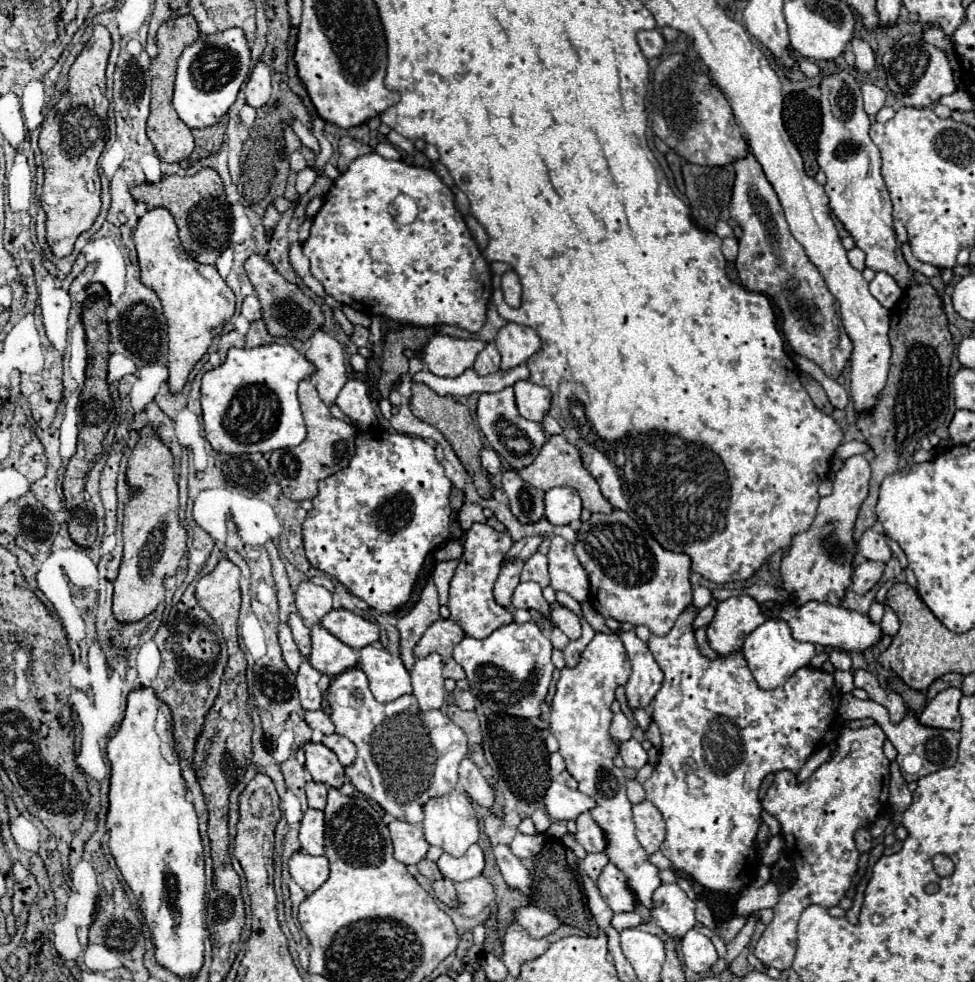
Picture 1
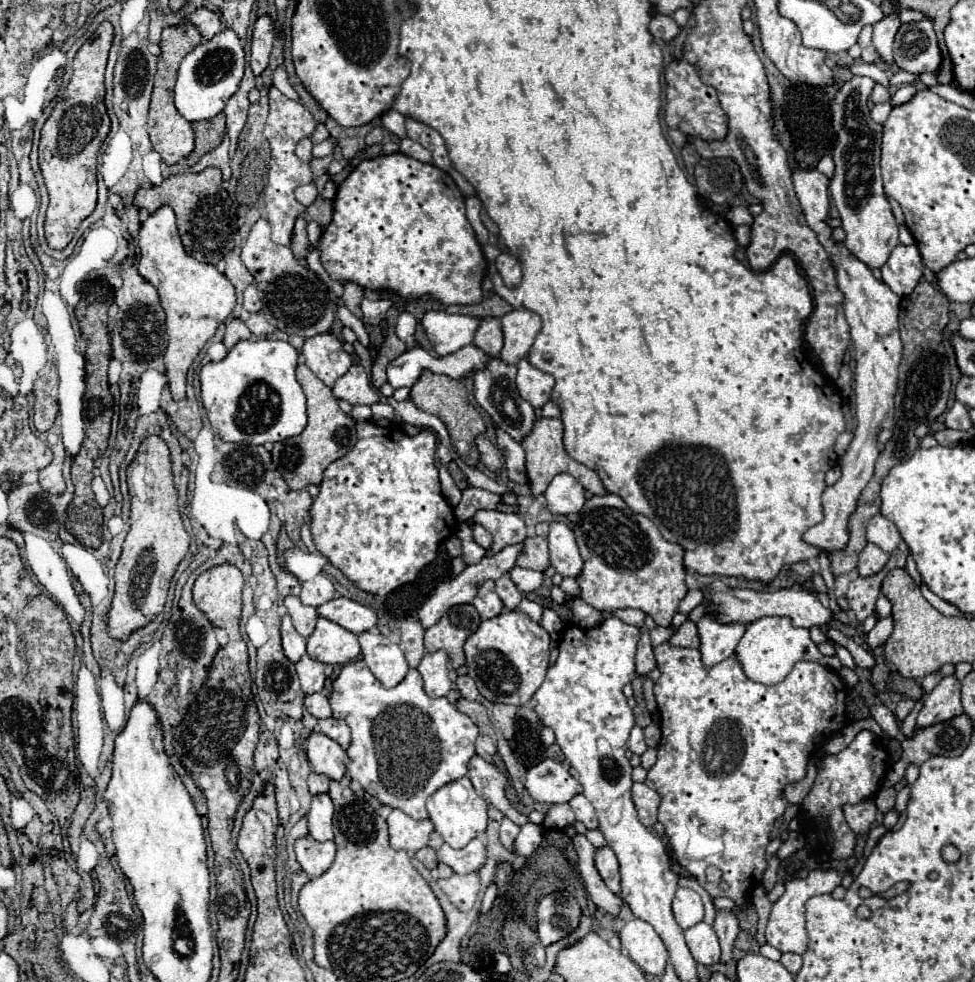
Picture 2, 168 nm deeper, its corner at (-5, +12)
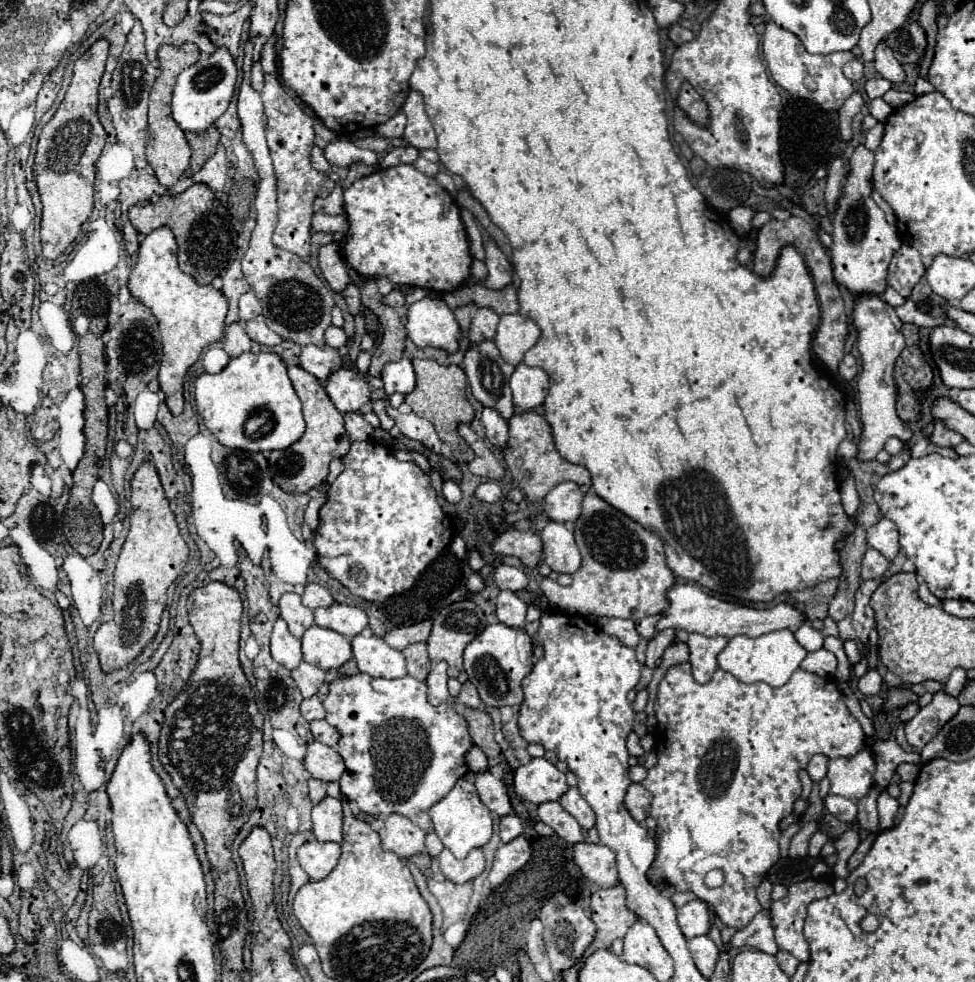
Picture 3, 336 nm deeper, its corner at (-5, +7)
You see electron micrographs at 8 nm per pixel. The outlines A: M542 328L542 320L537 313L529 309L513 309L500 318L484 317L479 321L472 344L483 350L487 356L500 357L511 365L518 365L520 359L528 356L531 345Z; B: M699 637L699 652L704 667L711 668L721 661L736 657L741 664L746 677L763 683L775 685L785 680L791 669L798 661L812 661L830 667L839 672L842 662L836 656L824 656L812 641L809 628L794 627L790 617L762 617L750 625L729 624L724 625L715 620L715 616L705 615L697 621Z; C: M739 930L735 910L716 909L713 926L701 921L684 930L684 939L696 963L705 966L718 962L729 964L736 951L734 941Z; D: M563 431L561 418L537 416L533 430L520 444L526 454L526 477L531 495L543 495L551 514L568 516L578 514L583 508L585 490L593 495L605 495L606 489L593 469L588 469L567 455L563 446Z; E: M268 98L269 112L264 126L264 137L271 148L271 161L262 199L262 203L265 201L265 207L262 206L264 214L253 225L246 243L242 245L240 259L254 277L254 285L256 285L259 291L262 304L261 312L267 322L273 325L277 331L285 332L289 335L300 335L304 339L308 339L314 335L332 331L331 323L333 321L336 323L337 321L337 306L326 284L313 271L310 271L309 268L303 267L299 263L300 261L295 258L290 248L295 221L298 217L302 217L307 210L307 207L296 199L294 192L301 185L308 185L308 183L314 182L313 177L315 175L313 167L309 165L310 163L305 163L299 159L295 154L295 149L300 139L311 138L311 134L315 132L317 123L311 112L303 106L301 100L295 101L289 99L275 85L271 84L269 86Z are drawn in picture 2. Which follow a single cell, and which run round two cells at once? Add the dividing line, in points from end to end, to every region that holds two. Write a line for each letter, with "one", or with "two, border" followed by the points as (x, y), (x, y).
A: two, border (500, 318), (503, 340), (499, 352), (500, 356)
B: two, border (746, 626), (734, 647), (733, 655)
C: two, border (713, 926), (712, 928), (718, 939), (720, 961)
D: two, border (586, 489), (570, 474), (560, 472), (548, 483), (543, 494)
E: two, border (264, 213), (270, 226), (270, 237), (278, 244), (289, 247)

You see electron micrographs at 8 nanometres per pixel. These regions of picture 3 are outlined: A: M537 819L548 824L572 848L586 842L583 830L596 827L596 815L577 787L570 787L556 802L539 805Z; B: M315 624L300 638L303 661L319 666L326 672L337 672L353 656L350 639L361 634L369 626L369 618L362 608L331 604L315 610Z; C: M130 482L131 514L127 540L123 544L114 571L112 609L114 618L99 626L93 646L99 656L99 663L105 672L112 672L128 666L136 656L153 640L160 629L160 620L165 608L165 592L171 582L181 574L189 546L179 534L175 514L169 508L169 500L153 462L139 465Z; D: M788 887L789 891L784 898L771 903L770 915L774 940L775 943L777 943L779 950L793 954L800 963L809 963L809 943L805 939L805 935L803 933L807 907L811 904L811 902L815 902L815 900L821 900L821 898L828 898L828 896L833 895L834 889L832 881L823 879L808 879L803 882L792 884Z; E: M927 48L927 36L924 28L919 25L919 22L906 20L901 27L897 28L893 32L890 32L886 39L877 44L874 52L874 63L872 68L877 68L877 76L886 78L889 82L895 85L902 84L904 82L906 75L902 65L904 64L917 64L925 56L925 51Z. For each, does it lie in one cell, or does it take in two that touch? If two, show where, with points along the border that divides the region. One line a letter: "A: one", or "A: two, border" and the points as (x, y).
A: two, border (558, 800), (558, 803), (582, 828)
B: two, border (315, 625), (334, 629), (349, 639)
C: one
D: one
E: two, border (885, 40), (895, 59), (901, 65)

